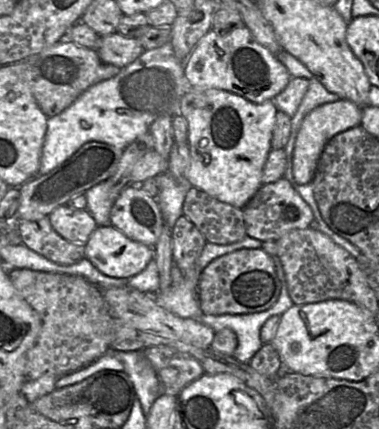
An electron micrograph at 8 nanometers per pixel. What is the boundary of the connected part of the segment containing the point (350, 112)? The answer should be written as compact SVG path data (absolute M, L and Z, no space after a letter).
M338 100L317 106L302 120L293 150L293 176L298 184L311 184L321 154L336 134L360 126L362 108L349 100Z

